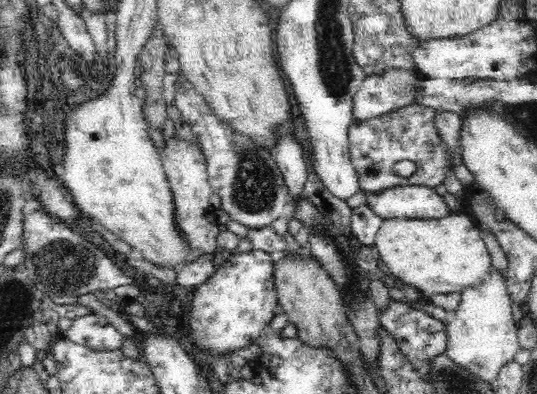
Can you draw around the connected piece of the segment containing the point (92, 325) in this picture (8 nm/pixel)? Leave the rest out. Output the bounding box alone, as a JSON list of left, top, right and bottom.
[63,312,124,351]

